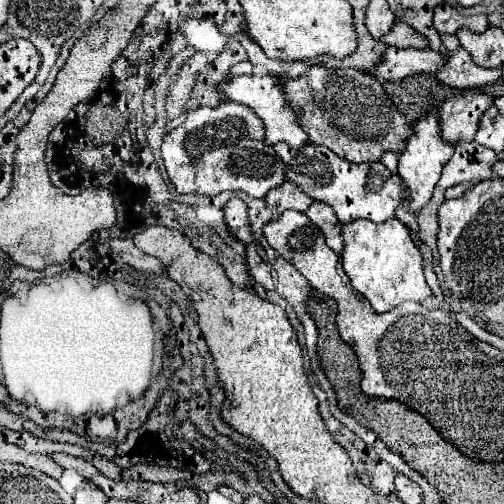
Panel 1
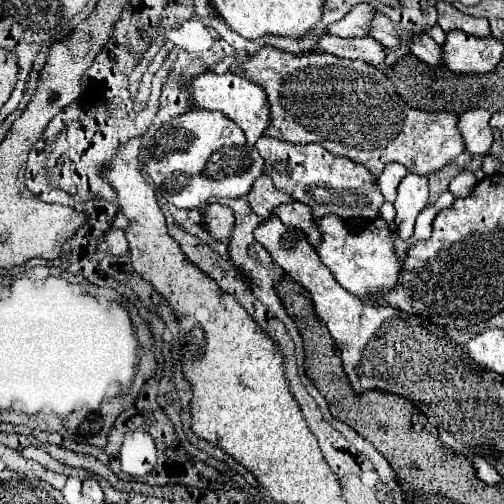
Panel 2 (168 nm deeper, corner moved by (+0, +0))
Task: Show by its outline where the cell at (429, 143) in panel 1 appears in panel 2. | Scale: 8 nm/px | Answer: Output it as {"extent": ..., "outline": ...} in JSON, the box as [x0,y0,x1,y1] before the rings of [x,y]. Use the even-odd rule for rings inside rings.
{"extent":[394,173,428,239],"outline":[[[408,173],[400,187],[398,197],[394,201],[396,207],[396,235],[400,239],[410,239],[414,233],[414,221],[418,213],[428,205],[428,179],[416,173]]]}

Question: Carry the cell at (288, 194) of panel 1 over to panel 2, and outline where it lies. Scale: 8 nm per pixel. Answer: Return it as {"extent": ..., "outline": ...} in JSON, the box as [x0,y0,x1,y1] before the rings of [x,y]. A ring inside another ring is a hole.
{"extent":[246,175,294,219],"outline":[[[268,175],[264,177],[258,177],[256,179],[256,185],[252,185],[252,193],[246,195],[248,203],[250,203],[250,209],[268,219],[272,215],[272,209],[282,205],[282,203],[292,203],[294,199],[288,197],[286,193],[280,193],[274,185],[272,185],[272,179]]]}

